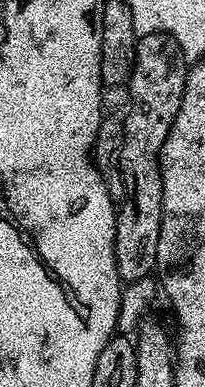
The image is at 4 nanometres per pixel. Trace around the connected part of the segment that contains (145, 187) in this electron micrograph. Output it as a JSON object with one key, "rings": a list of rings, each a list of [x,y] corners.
{"rings":[[[165,32],[141,35],[136,42],[136,61],[126,85],[128,116],[123,117],[124,141],[120,173],[124,179],[124,199],[116,214],[114,254],[121,281],[146,280],[155,273],[158,234],[162,230],[162,174],[160,151],[172,129],[184,93],[186,61],[178,54],[176,39]]]}

